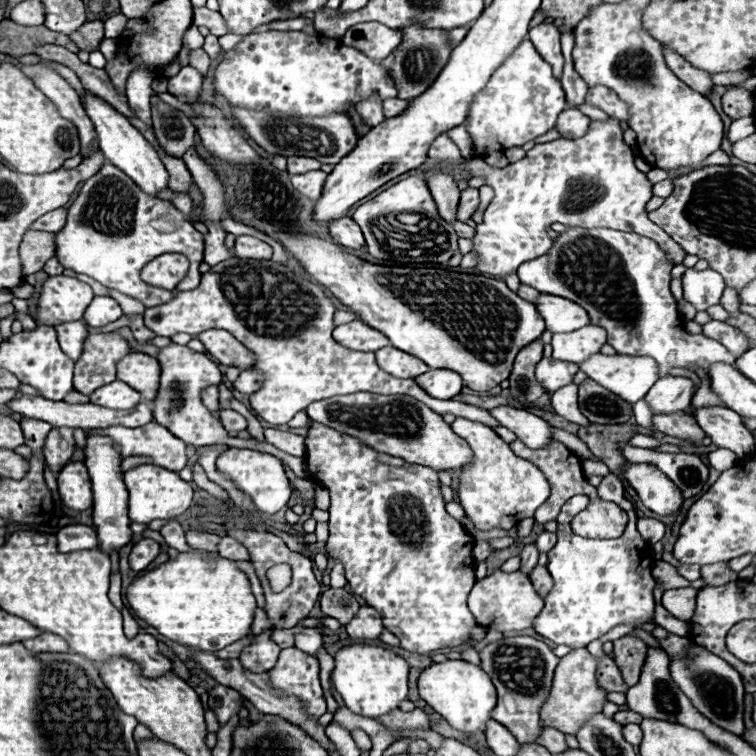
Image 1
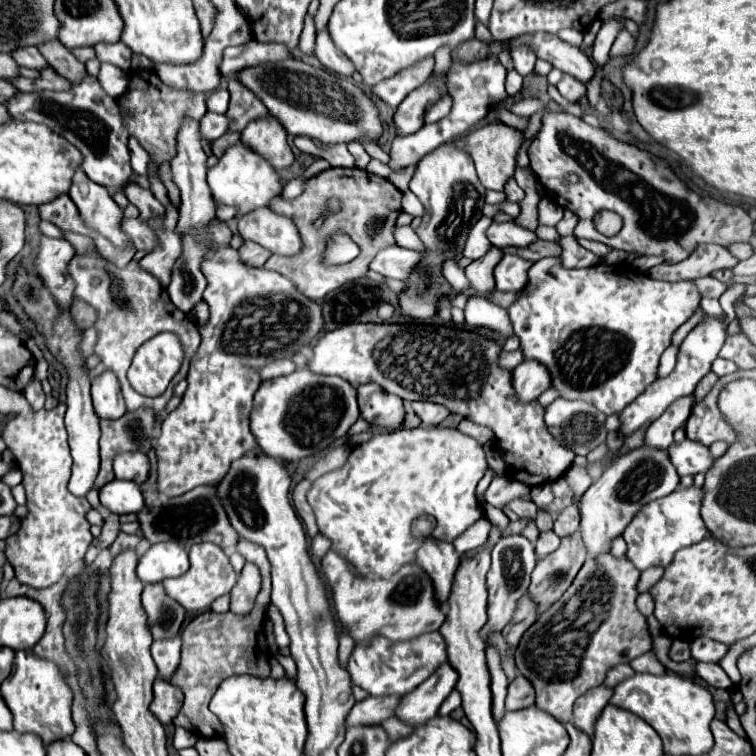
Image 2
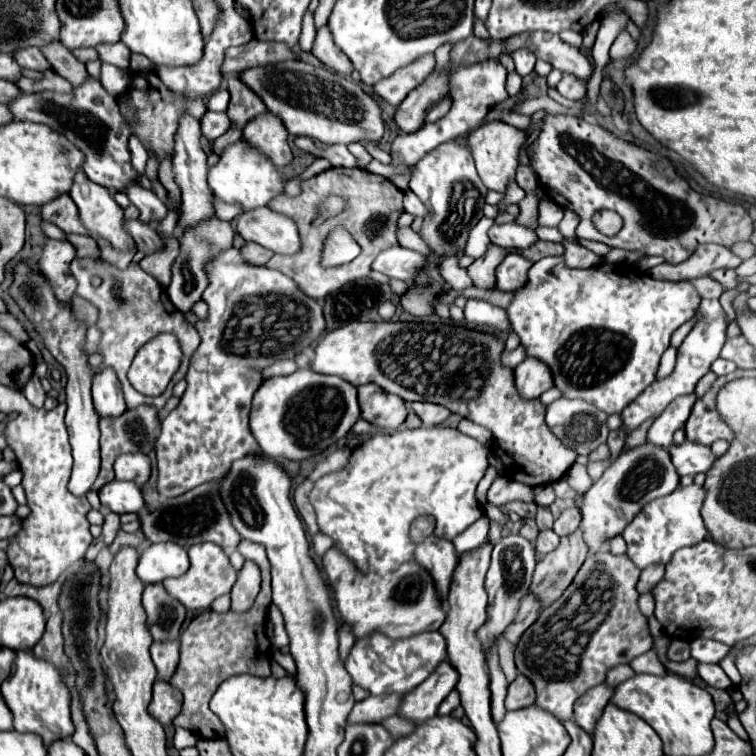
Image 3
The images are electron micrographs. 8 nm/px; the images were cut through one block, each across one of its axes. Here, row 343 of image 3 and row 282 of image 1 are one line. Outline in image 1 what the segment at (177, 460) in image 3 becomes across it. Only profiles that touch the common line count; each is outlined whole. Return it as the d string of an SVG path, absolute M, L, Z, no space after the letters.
M228 258L220 266L202 274L200 286L176 294L170 302L146 308L144 322L156 336L174 336L180 332L200 334L210 328L230 332L256 356L254 368L264 374L262 388L250 394L252 410L274 426L286 424L296 412L306 410L308 404L332 396L346 396L354 392L372 392L382 396L406 394L432 408L436 414L454 414L490 426L502 440L514 442L516 434L504 430L486 410L464 402L436 402L414 382L392 378L378 368L374 352L358 352L340 346L332 338L336 306L326 296L320 284L296 276L288 266L272 260L242 260Z

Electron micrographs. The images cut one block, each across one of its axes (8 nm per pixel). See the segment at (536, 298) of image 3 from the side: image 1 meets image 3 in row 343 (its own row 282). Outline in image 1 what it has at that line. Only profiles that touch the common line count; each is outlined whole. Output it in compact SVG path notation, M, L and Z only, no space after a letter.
M568 228L568 232L560 234L554 240L552 250L546 254L542 262L540 258L534 258L532 262L524 262L518 268L518 278L522 284L536 288L538 292L562 296L584 306L592 318L592 324L606 328L608 344L614 346L618 354L654 358L660 368L658 374L660 378L670 376L672 368L702 368L710 378L708 372L714 362L732 364L734 358L714 338L708 338L704 334L690 334L684 330L678 314L678 302L670 292L672 268L674 264L666 258L666 252L646 236L634 232L608 230L608 228Z

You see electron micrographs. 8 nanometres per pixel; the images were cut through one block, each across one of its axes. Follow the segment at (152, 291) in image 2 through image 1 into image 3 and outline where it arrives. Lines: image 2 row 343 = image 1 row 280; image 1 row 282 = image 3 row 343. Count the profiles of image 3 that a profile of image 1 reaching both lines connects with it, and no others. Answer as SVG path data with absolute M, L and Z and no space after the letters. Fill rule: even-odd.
M74 258L74 262L70 264L70 272L78 280L76 294L80 294L82 298L90 300L100 310L98 328L102 330L102 342L98 346L98 352L104 356L104 362L98 368L94 368L94 372L100 372L106 366L116 370L116 376L118 376L120 384L122 384L128 408L136 408L140 404L150 404L150 406L156 406L158 410L162 410L166 400L172 396L174 384L184 378L184 374L188 370L188 360L190 360L192 352L198 348L198 344L200 344L196 328L192 328L184 320L182 312L174 308L174 304L168 300L166 290L148 272L144 272L134 262L130 264L130 268L118 270L118 268L110 266L110 264L106 264L104 260L80 260L80 258ZM164 332L170 332L170 334L174 334L178 338L180 348L182 348L182 362L180 362L178 372L172 376L170 384L160 396L144 396L144 394L140 394L140 392L136 392L132 388L132 384L128 382L126 374L128 374L128 368L130 368L132 358L136 356L136 352L146 342L150 342L152 338L156 338L158 334L164 334Z

